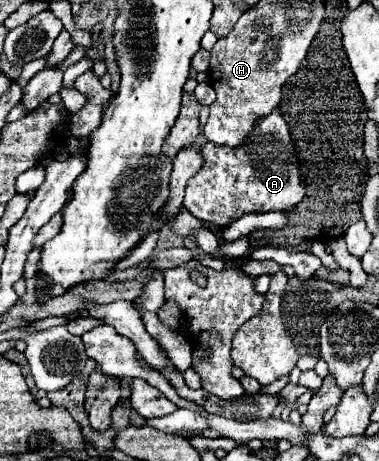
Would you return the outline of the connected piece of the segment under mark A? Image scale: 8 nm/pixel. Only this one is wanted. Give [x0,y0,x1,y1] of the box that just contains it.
[184,109,306,227]

